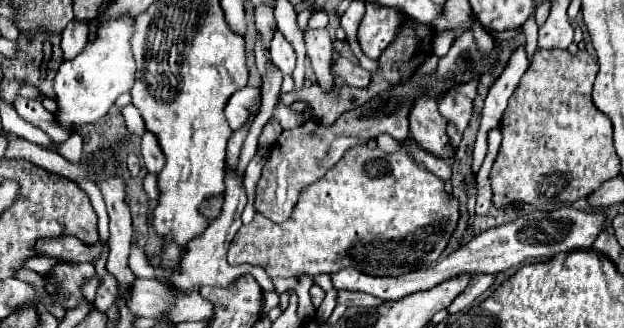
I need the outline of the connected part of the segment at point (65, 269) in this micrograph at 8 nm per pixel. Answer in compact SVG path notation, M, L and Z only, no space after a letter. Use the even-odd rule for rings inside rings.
M56 263L46 275L42 275L44 293L66 311L74 309L86 301L82 287L94 275L96 269L92 263Z

